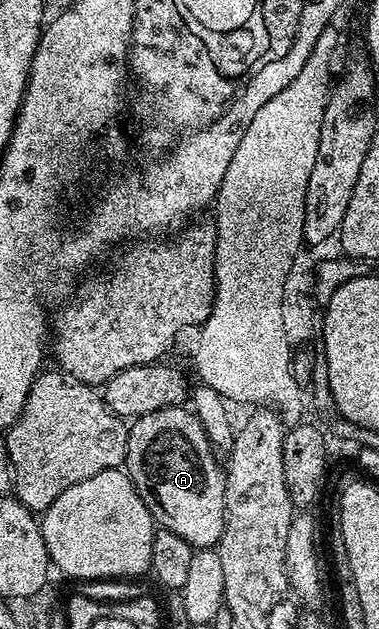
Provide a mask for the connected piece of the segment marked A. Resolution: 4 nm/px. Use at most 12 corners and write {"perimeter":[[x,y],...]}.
{"perimeter":[[170,406],[130,423],[125,473],[194,548],[225,528],[224,463]]}

